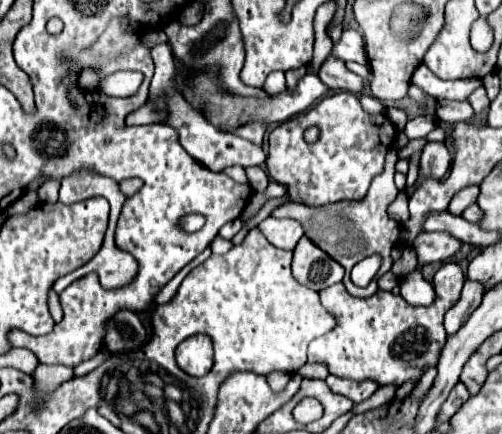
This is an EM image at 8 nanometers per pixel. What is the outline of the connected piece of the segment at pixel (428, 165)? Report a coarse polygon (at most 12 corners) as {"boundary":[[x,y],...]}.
{"boundary":[[426,143],[420,175],[426,179],[442,179],[452,157],[444,143]]}

